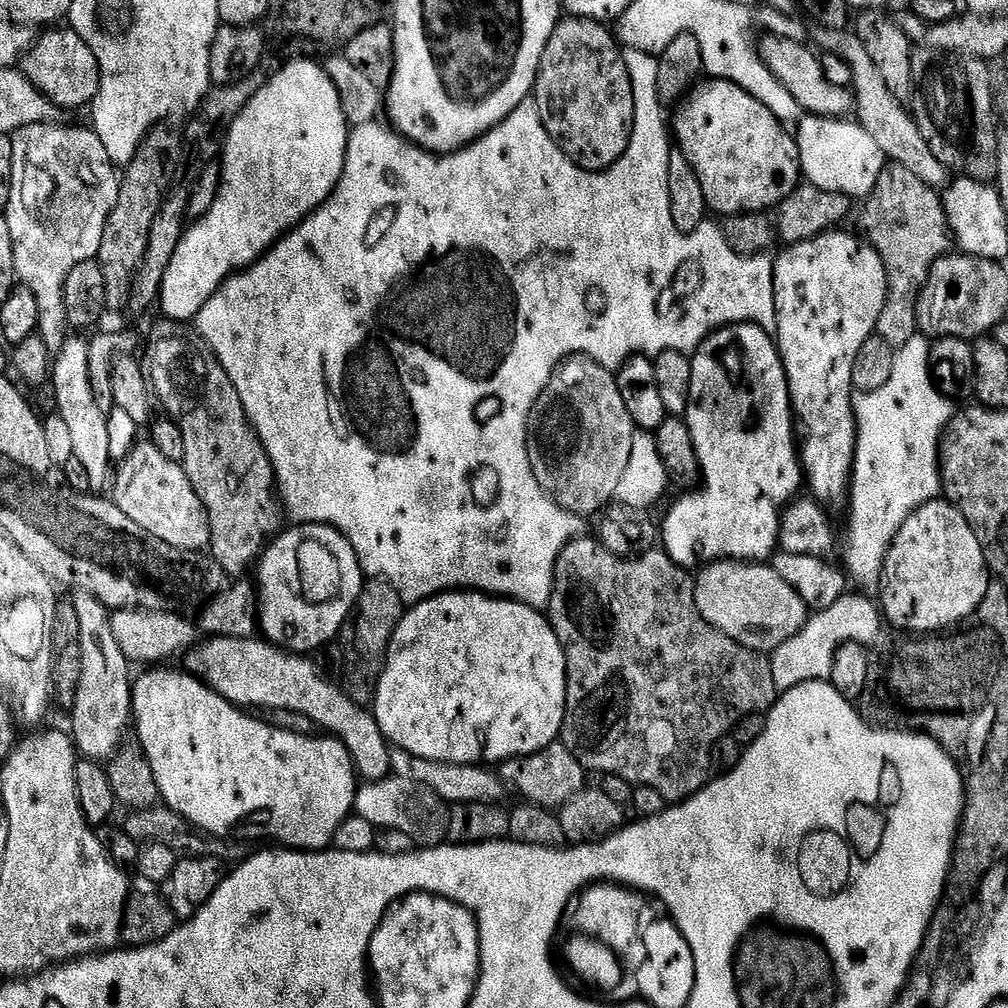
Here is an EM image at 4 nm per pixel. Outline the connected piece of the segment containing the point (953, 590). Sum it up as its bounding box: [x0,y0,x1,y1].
[878,498,990,634]

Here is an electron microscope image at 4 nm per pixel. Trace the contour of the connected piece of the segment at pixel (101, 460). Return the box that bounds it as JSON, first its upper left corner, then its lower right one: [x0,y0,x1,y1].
[50,338,114,488]

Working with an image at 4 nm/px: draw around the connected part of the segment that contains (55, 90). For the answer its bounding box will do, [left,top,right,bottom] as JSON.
[23,27,100,109]

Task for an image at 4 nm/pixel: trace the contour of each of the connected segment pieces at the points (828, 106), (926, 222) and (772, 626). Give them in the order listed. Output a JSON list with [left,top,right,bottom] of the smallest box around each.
[[758,34,854,118],[860,163,954,349],[694,560,810,653]]

